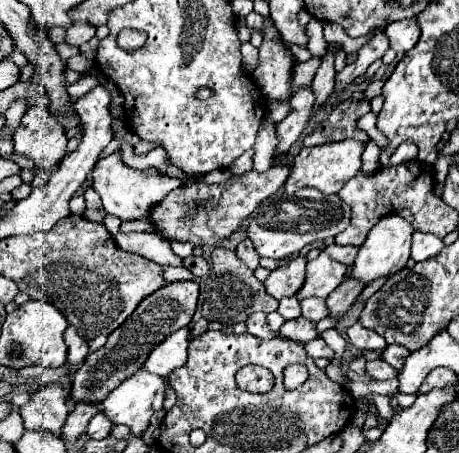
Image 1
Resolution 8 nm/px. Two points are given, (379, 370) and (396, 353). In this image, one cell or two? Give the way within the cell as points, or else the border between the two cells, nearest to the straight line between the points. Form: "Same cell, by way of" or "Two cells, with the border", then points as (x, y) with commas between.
Two cells, with the border (381, 359), (384, 360), (384, 362), (387, 362), (390, 366), (392, 366), (394, 370), (396, 370), (396, 372), (399, 373)

